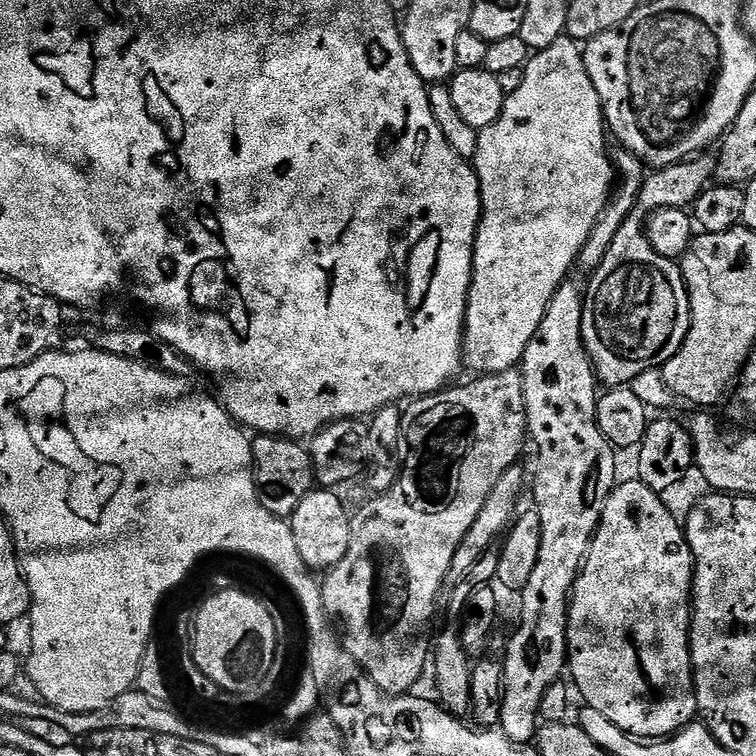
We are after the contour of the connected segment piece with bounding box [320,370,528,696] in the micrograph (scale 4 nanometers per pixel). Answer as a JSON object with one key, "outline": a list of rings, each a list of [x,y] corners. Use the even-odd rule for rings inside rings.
{"outline":[[[519,371],[489,372],[479,378],[472,379],[476,380],[470,381],[465,388],[452,386],[447,390],[441,390],[431,396],[423,397],[417,403],[420,404],[416,408],[418,419],[425,420],[428,424],[434,423],[436,416],[438,419],[444,420],[444,436],[448,440],[420,441],[409,439],[407,441],[406,448],[410,454],[405,455],[404,467],[400,470],[396,485],[392,487],[390,492],[377,495],[373,504],[364,504],[357,512],[354,512],[351,517],[350,546],[346,550],[346,558],[342,558],[342,562],[338,562],[333,568],[329,568],[322,580],[320,593],[324,599],[325,613],[333,621],[340,620],[342,627],[348,628],[348,637],[343,637],[342,640],[344,651],[350,653],[364,667],[364,673],[389,696],[402,696],[411,693],[415,689],[412,687],[419,682],[420,675],[424,672],[424,663],[427,660],[429,663],[430,660],[429,649],[428,652],[424,649],[424,644],[420,641],[420,635],[427,630],[428,623],[431,622],[432,615],[436,612],[436,599],[439,598],[440,591],[444,588],[444,579],[449,579],[452,563],[454,562],[454,554],[458,550],[462,538],[466,538],[466,530],[470,530],[471,524],[474,523],[474,518],[478,518],[478,514],[482,511],[482,505],[486,503],[486,498],[490,498],[490,490],[494,490],[495,484],[498,483],[498,478],[502,478],[502,474],[506,474],[506,470],[517,467],[519,460],[516,459],[519,458],[520,451],[524,448],[524,440],[526,444],[528,415],[526,414],[526,402],[524,401],[524,378]],[[415,459],[421,460],[420,472],[424,476],[420,476],[418,469],[412,468],[416,464]]]}

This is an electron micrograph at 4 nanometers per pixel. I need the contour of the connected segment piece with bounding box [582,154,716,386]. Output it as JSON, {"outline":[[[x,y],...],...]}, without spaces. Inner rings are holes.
{"outline":[[[708,154],[649,171],[640,188],[636,209],[622,222],[622,230],[610,242],[610,250],[606,250],[598,270],[591,273],[592,281],[588,288],[586,284],[584,292],[582,338],[601,385],[631,385],[642,373],[660,368],[678,354],[692,321],[688,291],[679,263],[662,258],[650,246],[644,232],[646,214],[659,208],[687,209],[709,187],[715,171],[716,160]]]}

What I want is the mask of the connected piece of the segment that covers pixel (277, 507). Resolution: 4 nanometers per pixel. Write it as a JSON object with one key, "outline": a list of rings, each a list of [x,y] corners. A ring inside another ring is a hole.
{"outline":[[[257,435],[251,441],[252,449],[252,477],[256,483],[256,493],[270,510],[270,514],[281,518],[290,518],[294,510],[298,510],[298,502],[306,498],[306,494],[314,488],[314,469],[312,454],[307,447],[304,448],[299,439],[291,436]]]}

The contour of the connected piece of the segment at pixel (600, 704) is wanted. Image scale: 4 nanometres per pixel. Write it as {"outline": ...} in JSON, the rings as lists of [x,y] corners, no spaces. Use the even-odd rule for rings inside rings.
{"outline":[[[632,478],[632,480],[628,480],[628,481],[626,481],[626,482],[625,482],[625,484],[624,484],[624,481],[623,481],[623,482],[620,482],[620,483],[617,483],[617,485],[616,485],[616,487],[615,487],[615,488],[613,488],[613,490],[612,490],[612,493],[611,493],[611,494],[609,494],[609,496],[608,496],[608,501],[607,501],[607,502],[606,502],[606,506],[605,506],[605,507],[604,507],[604,509],[603,509],[603,510],[602,510],[602,518],[601,518],[601,519],[600,519],[600,524],[599,524],[599,526],[597,526],[597,527],[596,527],[596,532],[595,532],[595,533],[594,533],[594,535],[593,535],[593,536],[592,536],[592,545],[591,545],[591,546],[590,546],[590,550],[589,550],[589,551],[588,551],[588,557],[587,557],[587,558],[586,558],[586,559],[584,559],[584,568],[583,568],[583,569],[582,569],[582,570],[581,570],[581,571],[580,571],[580,576],[579,576],[579,578],[578,578],[578,579],[577,579],[577,580],[576,580],[576,584],[575,584],[575,585],[574,585],[574,586],[573,586],[573,587],[572,587],[572,598],[571,598],[571,600],[569,600],[569,601],[568,601],[568,663],[567,663],[567,665],[566,665],[566,668],[567,668],[567,671],[568,671],[568,672],[569,672],[569,673],[570,673],[570,676],[571,676],[571,672],[572,672],[572,680],[573,680],[573,681],[572,681],[572,680],[571,680],[571,683],[572,683],[572,684],[573,684],[573,685],[574,685],[574,688],[575,688],[575,684],[574,684],[574,683],[576,683],[576,688],[577,688],[577,690],[578,690],[578,691],[580,691],[580,696],[581,696],[581,698],[582,698],[582,699],[584,699],[584,701],[583,701],[583,703],[584,703],[584,704],[585,704],[585,705],[587,705],[587,707],[589,707],[589,708],[593,708],[593,709],[594,709],[594,710],[598,710],[598,714],[602,714],[602,715],[604,715],[604,717],[606,717],[606,718],[610,718],[610,722],[614,722],[614,726],[618,726],[618,730],[622,730],[622,731],[623,731],[623,732],[625,732],[625,734],[626,734],[626,735],[627,735],[627,736],[639,736],[639,737],[640,737],[640,739],[642,739],[642,740],[646,740],[646,741],[650,741],[650,740],[662,740],[662,739],[664,739],[664,737],[666,737],[666,736],[673,736],[673,735],[674,735],[674,733],[676,733],[676,732],[680,732],[680,731],[681,731],[681,730],[683,730],[683,729],[684,729],[684,728],[685,728],[685,727],[686,727],[686,726],[687,726],[687,724],[691,724],[691,723],[693,723],[693,721],[695,721],[695,720],[696,720],[696,719],[697,719],[697,716],[698,716],[698,709],[697,709],[697,707],[696,707],[696,690],[695,690],[695,687],[694,687],[694,673],[693,673],[693,671],[692,671],[692,646],[691,646],[691,643],[690,643],[690,625],[691,625],[691,622],[692,622],[692,577],[693,577],[693,575],[694,575],[694,565],[693,565],[693,563],[692,563],[692,547],[690,547],[690,545],[689,545],[689,544],[688,544],[688,537],[687,537],[687,535],[686,535],[686,532],[685,532],[685,529],[684,529],[684,528],[683,528],[683,527],[682,527],[682,524],[681,524],[681,521],[680,521],[680,524],[679,524],[679,522],[678,522],[678,521],[676,521],[676,516],[675,516],[675,514],[674,514],[674,513],[672,513],[672,512],[671,512],[671,510],[670,510],[670,509],[668,509],[668,508],[667,508],[667,506],[666,506],[666,505],[664,505],[664,500],[665,500],[665,497],[664,497],[664,496],[663,496],[663,495],[661,495],[661,493],[659,493],[659,492],[655,492],[655,491],[654,491],[654,490],[650,490],[650,486],[646,486],[646,485],[645,485],[645,484],[644,484],[644,483],[643,483],[643,482],[642,482],[642,481],[641,481],[641,480],[640,480],[640,479],[639,479],[639,478]]]}

